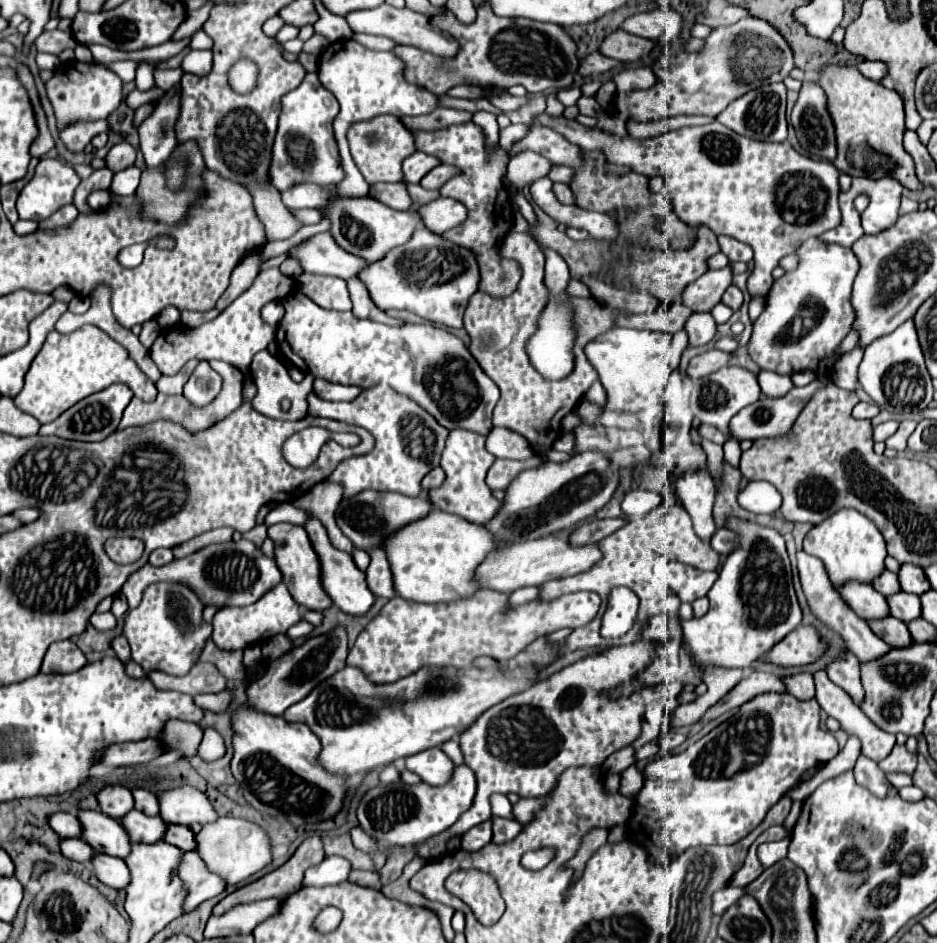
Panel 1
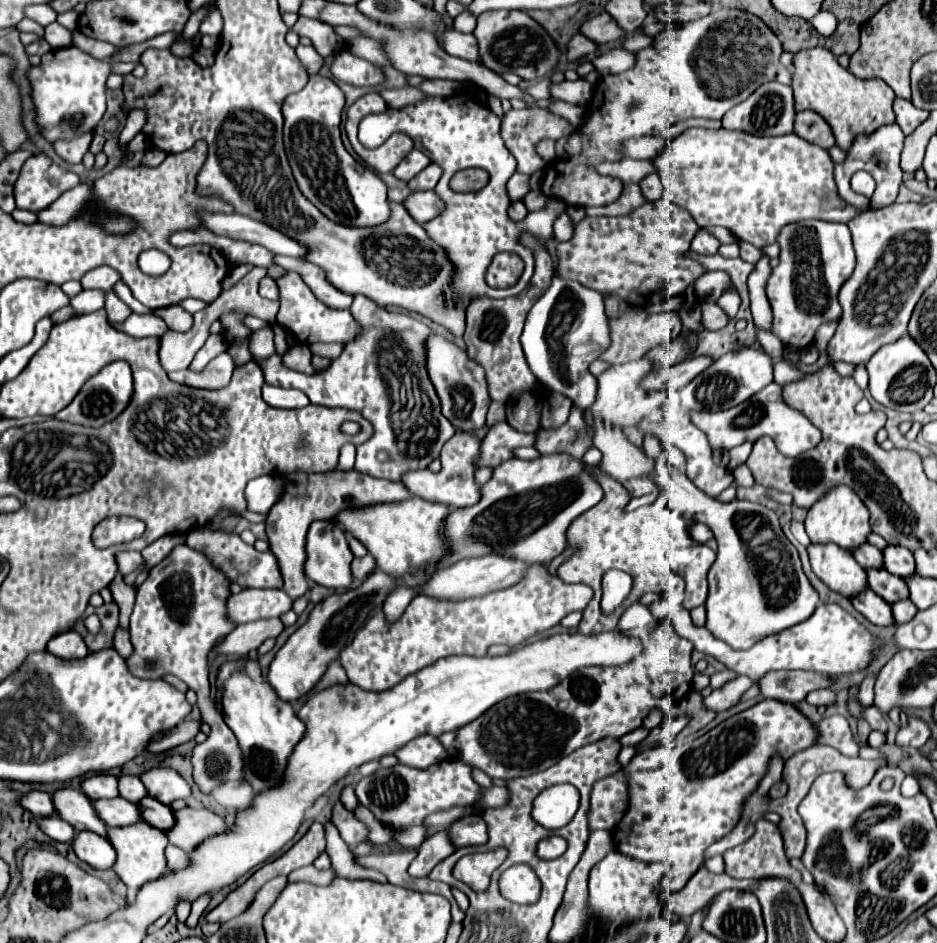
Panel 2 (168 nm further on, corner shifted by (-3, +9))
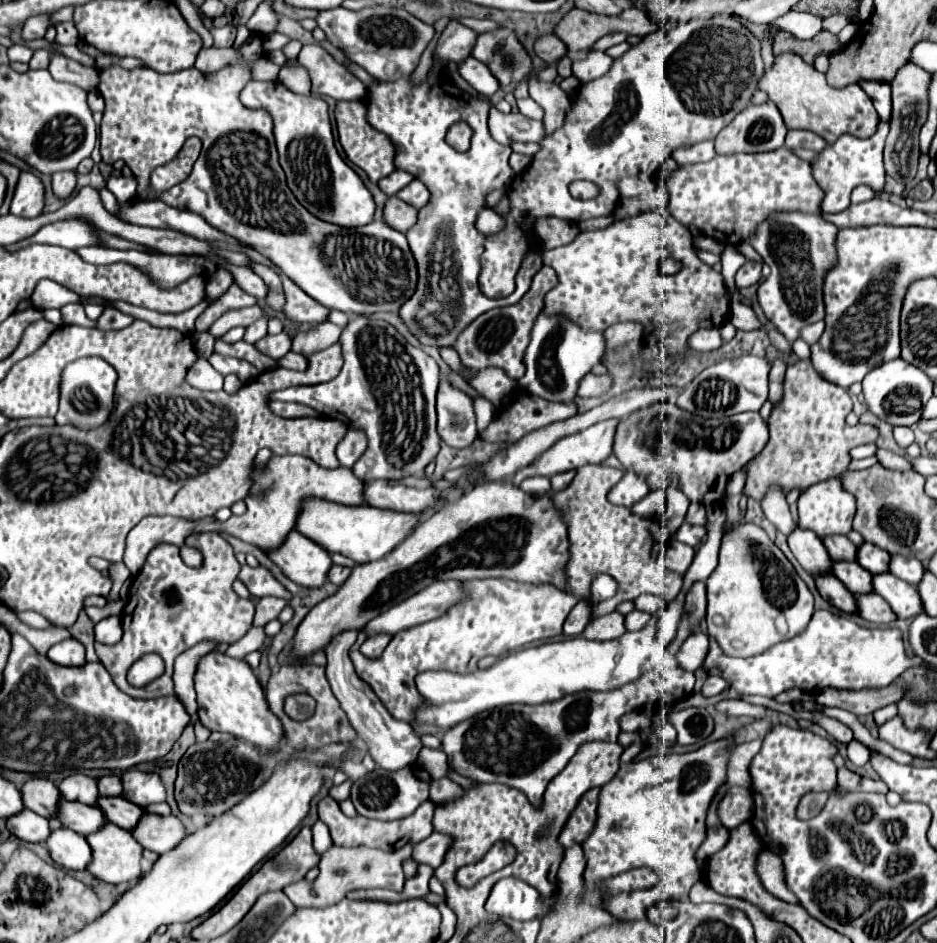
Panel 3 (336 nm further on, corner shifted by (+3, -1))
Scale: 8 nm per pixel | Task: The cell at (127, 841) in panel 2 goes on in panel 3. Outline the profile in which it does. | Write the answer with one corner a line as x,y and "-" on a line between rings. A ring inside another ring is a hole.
113,823
97,835
87,835
87,843
93,851
89,873
107,883
133,883
141,875
141,853
143,847
133,835

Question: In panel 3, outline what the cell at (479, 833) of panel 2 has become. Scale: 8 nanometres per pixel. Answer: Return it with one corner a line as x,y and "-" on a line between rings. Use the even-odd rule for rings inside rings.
431,833
427,839
423,839
421,843
413,845
413,855
411,859
417,861
417,863
423,863
423,865
429,865
433,869
437,869
449,849
449,843
451,839
447,835
441,835
441,833

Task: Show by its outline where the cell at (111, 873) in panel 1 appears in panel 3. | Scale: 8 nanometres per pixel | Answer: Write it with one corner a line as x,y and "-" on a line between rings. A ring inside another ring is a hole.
65,827
51,829
49,839
45,839
51,859
65,869
85,869
91,861
91,849
85,837
69,831

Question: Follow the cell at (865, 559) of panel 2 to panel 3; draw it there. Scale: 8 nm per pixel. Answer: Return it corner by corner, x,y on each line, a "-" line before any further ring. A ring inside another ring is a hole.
831,535
829,539
821,539
825,543
825,549
829,551
829,557
833,561
855,561
855,553
857,553
857,547
843,535

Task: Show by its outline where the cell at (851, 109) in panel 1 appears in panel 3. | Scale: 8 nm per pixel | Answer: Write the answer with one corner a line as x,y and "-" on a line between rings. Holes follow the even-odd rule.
793,53
775,57
775,63
763,73
759,89
765,91
769,101
777,105
787,129
809,129
821,135
829,145
835,143
837,137
843,133
871,137
879,123
879,115
871,99
859,85
833,89
831,85
827,85
823,73
815,71
813,65
805,63
799,55

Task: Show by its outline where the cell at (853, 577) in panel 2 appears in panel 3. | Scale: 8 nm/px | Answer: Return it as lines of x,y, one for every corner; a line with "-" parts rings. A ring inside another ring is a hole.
799,527
797,531
793,531
793,535
787,537
787,543
789,543
791,553
797,557
797,561
809,575
831,571
829,553
825,551
821,539
813,535
813,531
805,531

